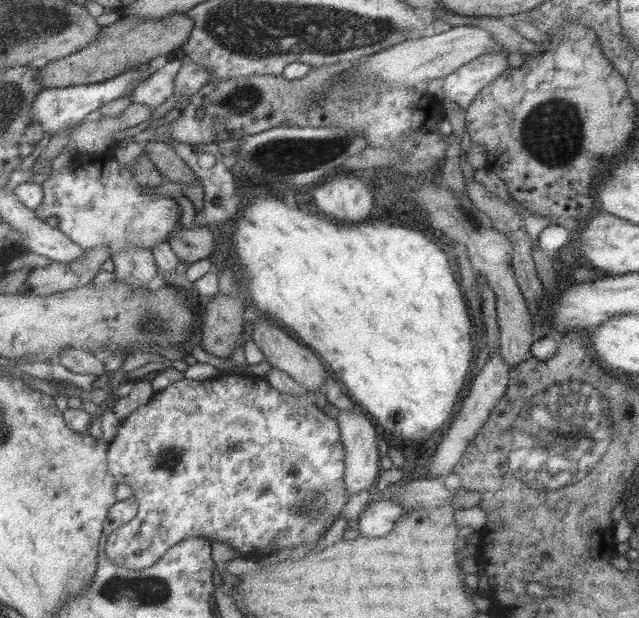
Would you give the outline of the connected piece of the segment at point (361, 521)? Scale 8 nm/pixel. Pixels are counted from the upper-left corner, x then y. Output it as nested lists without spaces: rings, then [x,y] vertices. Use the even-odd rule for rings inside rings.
[[[380,498],[379,501],[367,504],[352,524],[362,536],[382,537],[392,530],[404,511],[396,501]]]

